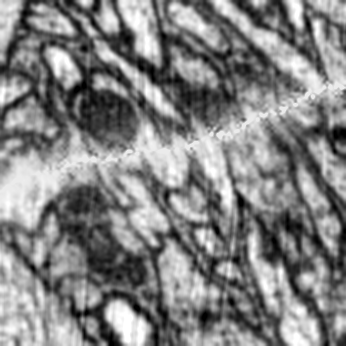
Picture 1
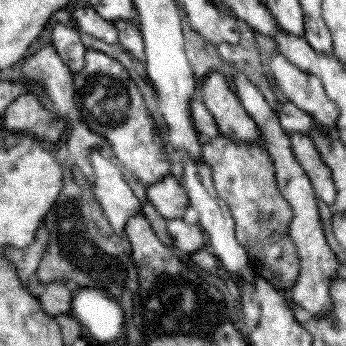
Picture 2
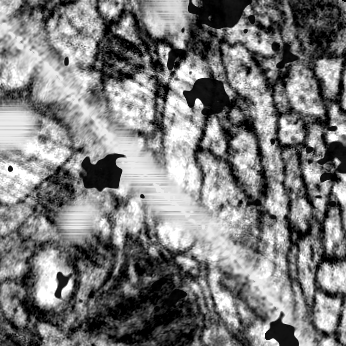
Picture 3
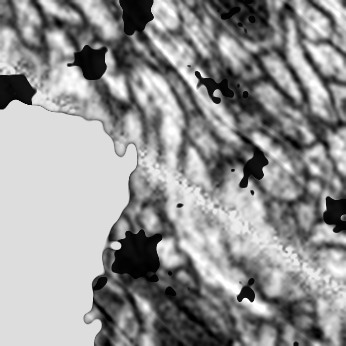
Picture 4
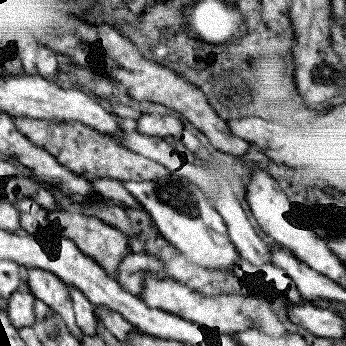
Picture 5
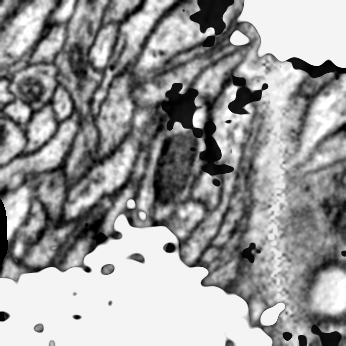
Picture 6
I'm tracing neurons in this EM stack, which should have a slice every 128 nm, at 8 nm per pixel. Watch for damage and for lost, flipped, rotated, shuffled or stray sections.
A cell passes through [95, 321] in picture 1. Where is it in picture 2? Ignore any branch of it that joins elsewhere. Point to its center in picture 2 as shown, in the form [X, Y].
[70, 328]

